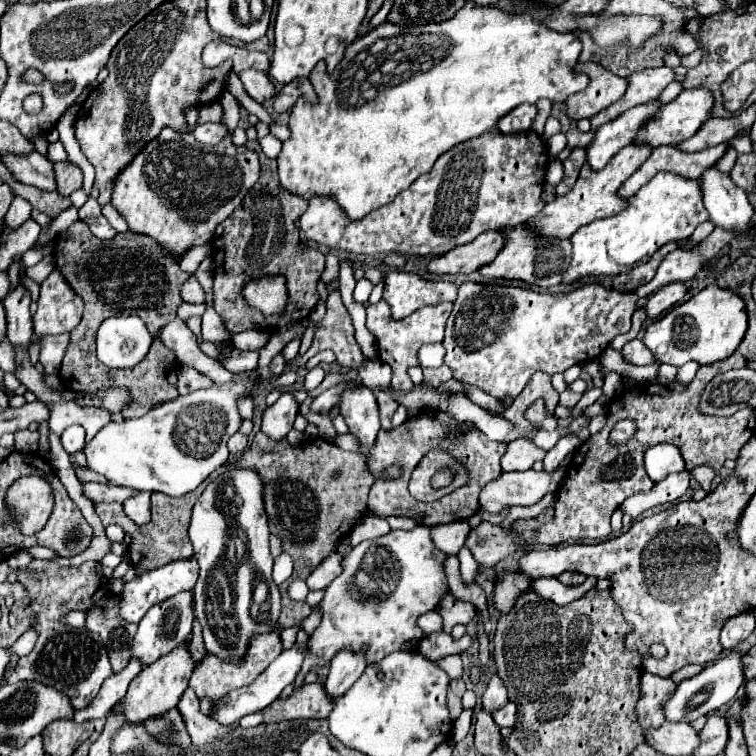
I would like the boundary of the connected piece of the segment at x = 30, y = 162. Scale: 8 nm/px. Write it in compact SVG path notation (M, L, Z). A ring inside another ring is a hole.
M30 153L24 157L14 157L14 155L2 155L6 167L12 171L12 175L26 183L34 185L44 191L56 191L56 181L54 181L54 167L48 157L42 157L40 153Z

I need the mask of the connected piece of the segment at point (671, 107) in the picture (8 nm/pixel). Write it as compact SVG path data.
M684 89L674 101L662 105L660 111L638 131L636 143L648 143L652 147L678 145L684 139L690 139L712 117L712 107L714 107L714 97L708 89Z

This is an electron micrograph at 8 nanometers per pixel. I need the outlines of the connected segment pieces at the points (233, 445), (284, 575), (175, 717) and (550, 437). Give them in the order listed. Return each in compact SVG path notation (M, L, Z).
M234 433L234 435L230 437L230 441L228 441L228 449L230 449L230 453L240 453L240 451L244 451L246 443L248 443L248 437L246 437L246 435Z
M282 553L282 555L278 555L278 557L274 559L274 575L272 575L272 579L274 579L276 585L280 585L280 583L286 581L290 575L292 575L292 559L290 559L290 555Z
M170 709L162 717L152 717L150 721L142 721L144 729L162 741L162 745L174 745L178 749L186 749L190 745L190 735L186 729L186 723L182 721L182 715L178 709Z
M539 429L533 434L528 435L538 447L545 449L546 451L552 449L560 438L560 431L544 431L543 429Z

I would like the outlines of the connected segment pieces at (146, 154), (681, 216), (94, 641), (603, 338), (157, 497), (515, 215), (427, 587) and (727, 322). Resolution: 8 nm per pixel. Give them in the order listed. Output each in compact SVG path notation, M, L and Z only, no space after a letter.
M170 127L162 129L160 135L146 143L144 149L118 173L112 185L112 205L126 217L130 231L146 233L166 247L176 259L192 245L206 245L218 223L222 223L240 203L248 189L258 181L260 165L258 155L246 147L232 145L226 137L218 145L202 145L190 131L180 133Z
M658 173L634 197L628 209L618 215L592 221L580 227L572 237L572 263L564 273L564 283L578 281L586 275L620 275L634 265L648 261L656 249L670 241L682 241L704 223L702 217L702 181L678 177L678 173Z
M34 559L28 569L36 569L36 575L18 575L18 581L28 589L28 597L12 605L10 625L30 617L32 629L38 633L38 641L30 655L20 657L18 665L12 667L6 681L40 681L58 691L64 691L72 699L74 709L84 709L90 701L94 701L100 685L114 671L100 635L88 629L64 627L60 625L60 617L70 609L88 609L94 603L94 597L104 597L108 593L108 579L96 561L82 563L80 567L60 567L52 561Z
M716 227L700 245L694 249L694 253L686 253L684 249L676 249L670 255L664 257L660 263L654 279L630 293L618 293L616 289L606 289L600 283L588 283L568 293L540 293L526 287L516 285L500 285L500 283L476 283L466 281L460 285L458 299L454 301L454 309L446 323L446 337L444 337L444 349L446 357L444 363L452 369L454 379L480 387L482 391L490 393L496 399L502 399L504 395L516 397L524 385L530 381L530 377L536 371L544 373L564 373L572 365L582 365L588 361L594 361L602 355L602 351L612 343L612 339L620 333L630 331L630 319L636 311L636 301L642 295L656 293L660 287L668 283L688 281L702 271L702 261L714 261L718 253L732 241L732 235L726 233L721 227Z
M200 487L182 495L182 497L166 497L164 493L152 493L152 519L146 525L134 525L124 513L120 503L96 503L94 509L98 517L102 519L102 525L122 525L122 529L132 537L132 543L128 547L128 555L134 567L138 567L138 573L158 569L170 561L176 559L188 559L194 555L190 539L188 539L188 527L192 517L192 507L200 497Z
M522 131L514 135L490 135L484 133L480 137L474 137L470 141L464 141L462 145L456 145L454 149L446 151L438 161L434 163L434 169L426 173L424 177L418 177L414 185L398 193L398 197L378 209L374 213L368 213L362 217L362 221L350 221L346 213L342 213L342 207L334 197L310 197L306 213L300 217L300 229L304 231L304 237L326 245L336 247L340 251L348 253L362 253L362 255L374 255L382 251L394 251L402 255L444 255L446 251L466 245L474 241L480 233L490 229L512 229L518 223L524 223L538 215L542 211L542 189L546 179L546 167L548 167L548 145L542 135L536 131Z
M416 525L410 531L394 529L388 535L356 545L344 559L342 575L326 587L326 595L320 601L322 623L310 635L310 655L303 661L294 689L304 684L310 667L328 663L334 653L344 647L360 649L360 645L366 643L366 659L368 663L376 663L392 651L406 649L404 643L420 639L424 633L416 625L416 617L436 609L448 591L442 567L444 557L446 555L432 543L426 525Z
M708 285L698 295L680 303L678 307L668 311L662 319L658 319L656 323L648 325L642 341L646 341L646 347L654 353L656 361L660 361L660 363L670 363L670 365L682 367L688 361L696 361L700 365L710 365L710 363L730 357L736 351L736 347L740 345L744 333L746 333L746 305L744 305L742 297L720 289L718 285Z

